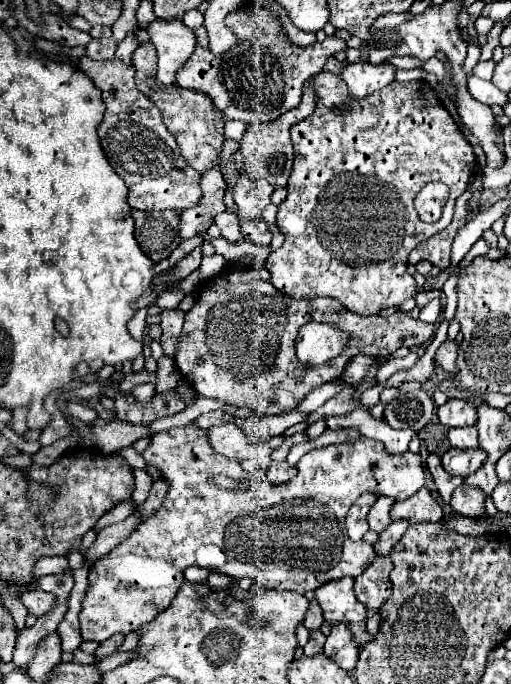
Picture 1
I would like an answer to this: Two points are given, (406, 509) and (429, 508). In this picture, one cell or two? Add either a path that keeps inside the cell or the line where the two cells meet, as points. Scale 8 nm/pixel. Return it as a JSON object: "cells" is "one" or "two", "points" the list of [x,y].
{"cells":"one","points":[[417,501]]}

